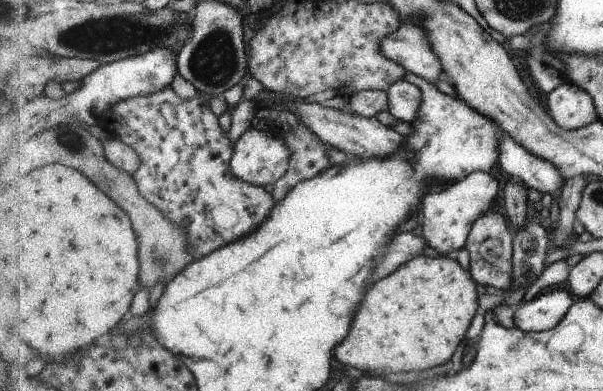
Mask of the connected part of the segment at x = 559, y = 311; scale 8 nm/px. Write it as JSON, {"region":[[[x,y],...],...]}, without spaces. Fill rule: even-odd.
{"region":[[[551,289],[550,292],[533,298],[529,303],[521,303],[514,312],[515,327],[529,331],[545,331],[557,327],[574,304],[571,293],[566,289]]]}

